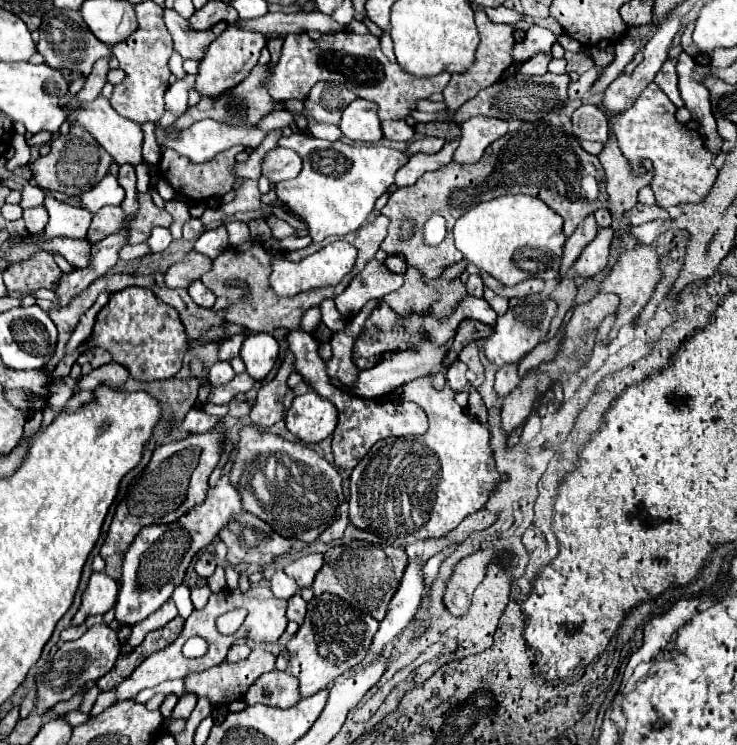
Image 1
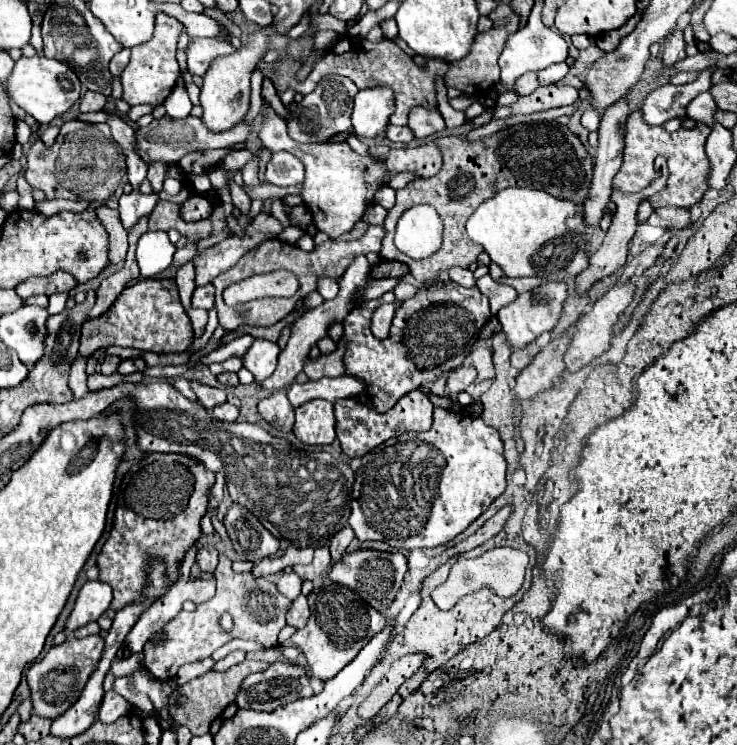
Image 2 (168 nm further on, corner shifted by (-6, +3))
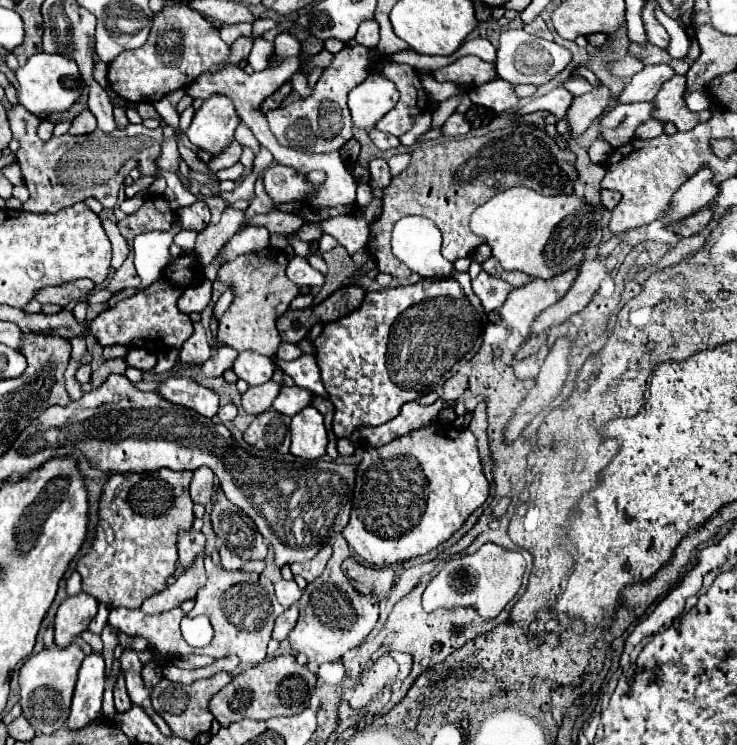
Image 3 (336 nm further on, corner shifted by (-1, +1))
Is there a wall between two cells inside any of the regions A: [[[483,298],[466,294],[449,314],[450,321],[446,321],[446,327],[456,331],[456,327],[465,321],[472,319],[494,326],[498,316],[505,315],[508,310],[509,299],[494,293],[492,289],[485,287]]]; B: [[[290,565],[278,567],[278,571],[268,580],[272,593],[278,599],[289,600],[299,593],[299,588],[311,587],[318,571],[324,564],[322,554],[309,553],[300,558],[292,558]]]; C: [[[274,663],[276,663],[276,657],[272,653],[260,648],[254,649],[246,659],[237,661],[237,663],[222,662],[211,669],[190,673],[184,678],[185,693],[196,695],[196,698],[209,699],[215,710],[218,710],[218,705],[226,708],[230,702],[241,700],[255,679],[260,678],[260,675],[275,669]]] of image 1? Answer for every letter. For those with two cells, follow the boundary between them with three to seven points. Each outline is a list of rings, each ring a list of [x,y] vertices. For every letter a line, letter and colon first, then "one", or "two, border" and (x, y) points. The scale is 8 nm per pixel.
A: two, border (482, 298), (490, 306), (499, 315)
B: two, border (282, 567), (291, 576), (299, 587)
C: one

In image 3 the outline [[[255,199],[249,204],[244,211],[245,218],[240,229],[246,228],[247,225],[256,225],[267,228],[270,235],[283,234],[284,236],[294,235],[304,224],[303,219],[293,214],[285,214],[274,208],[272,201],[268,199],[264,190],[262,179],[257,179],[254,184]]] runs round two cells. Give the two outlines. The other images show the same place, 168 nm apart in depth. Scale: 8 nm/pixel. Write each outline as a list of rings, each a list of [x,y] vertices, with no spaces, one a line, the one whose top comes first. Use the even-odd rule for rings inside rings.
[[[262,179],[256,180],[254,184],[254,194],[255,199],[250,202],[249,207],[246,208],[247,210],[244,211],[245,218],[240,229],[246,228],[255,215],[267,214],[276,209],[274,208],[272,201],[268,199],[268,195],[265,193]]]
[[[275,209],[273,212],[267,214],[255,215],[249,224],[267,228],[270,235],[283,234],[288,237],[288,235],[298,233],[304,221],[297,215],[285,214],[285,212],[280,212],[280,210]]]

